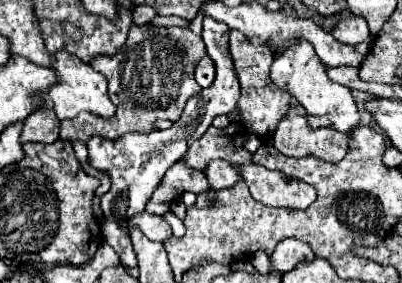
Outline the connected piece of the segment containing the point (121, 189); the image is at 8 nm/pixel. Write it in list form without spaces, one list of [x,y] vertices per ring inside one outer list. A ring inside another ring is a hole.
[[[205,17],[201,37],[203,37],[207,53],[213,59],[215,69],[217,69],[215,83],[187,101],[187,107],[185,107],[181,119],[177,123],[173,123],[171,129],[155,131],[149,135],[127,133],[113,141],[101,139],[101,137],[91,137],[91,141],[87,141],[91,167],[105,169],[111,173],[111,189],[101,197],[101,209],[103,209],[101,233],[103,233],[105,241],[117,251],[121,263],[129,265],[129,267],[137,267],[137,257],[135,257],[135,251],[131,245],[131,237],[127,233],[127,221],[145,209],[145,203],[151,199],[155,187],[163,179],[165,169],[169,169],[175,161],[179,161],[183,157],[183,153],[189,149],[189,143],[203,137],[203,133],[211,125],[213,117],[225,113],[229,119],[243,123],[243,117],[239,117],[239,105],[237,105],[239,81],[233,71],[233,61],[229,55],[229,27],[215,21],[213,17]]]

